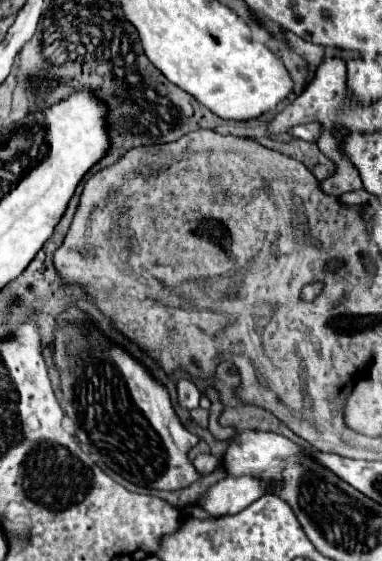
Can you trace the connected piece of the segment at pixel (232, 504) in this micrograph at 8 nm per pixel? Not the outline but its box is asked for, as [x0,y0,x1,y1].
[197,476,269,518]

